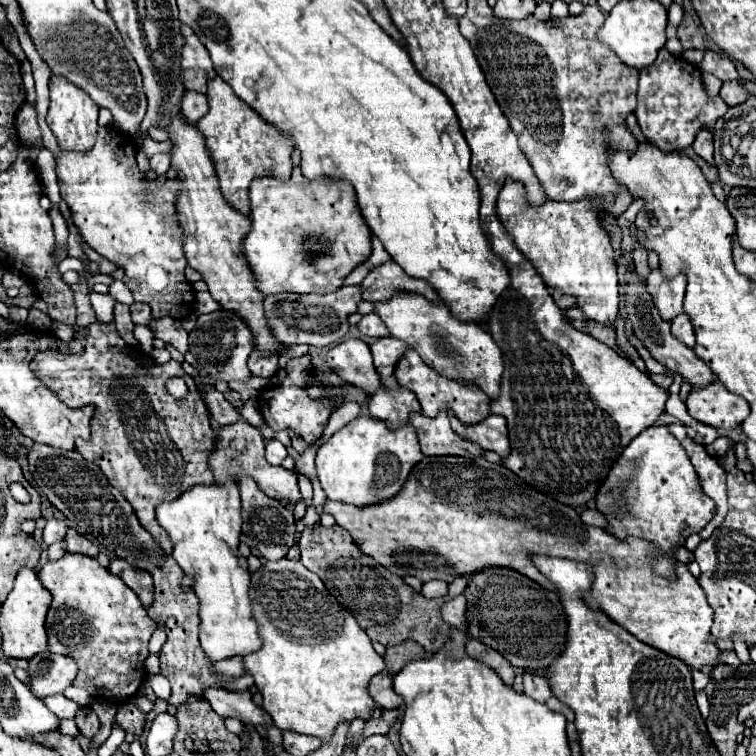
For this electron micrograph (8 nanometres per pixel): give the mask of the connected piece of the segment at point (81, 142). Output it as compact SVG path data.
M50 75L50 107L48 107L46 123L50 125L62 149L88 151L94 145L98 133L98 111L100 107L90 99L90 95L84 89L70 83L62 75Z

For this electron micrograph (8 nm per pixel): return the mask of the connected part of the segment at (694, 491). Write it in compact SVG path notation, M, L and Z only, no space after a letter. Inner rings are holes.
M652 425L630 441L630 445L622 451L620 459L612 467L608 479L600 487L600 491L596 495L596 505L598 505L598 511L604 513L608 519L608 533L612 533L618 539L626 539L630 535L648 539L664 553L664 557L656 561L656 573L662 577L674 577L672 549L682 545L688 535L698 533L714 515L712 499L708 499L700 491L696 471L684 451L682 443L670 433L668 425Z

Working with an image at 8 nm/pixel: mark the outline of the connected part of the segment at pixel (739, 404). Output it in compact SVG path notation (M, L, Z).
M712 381L704 387L692 387L686 407L696 421L722 429L732 429L750 415L748 401L730 393L720 381Z

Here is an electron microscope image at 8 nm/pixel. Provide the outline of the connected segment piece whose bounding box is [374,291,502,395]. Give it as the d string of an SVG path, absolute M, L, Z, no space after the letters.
M396 291L388 301L378 301L374 303L374 307L386 323L390 335L416 349L420 357L444 377L464 383L472 381L486 395L496 395L496 391L500 391L502 355L500 349L492 343L488 331L482 329L482 325L460 321L450 313L448 305L434 305L422 295L414 295L408 291Z

